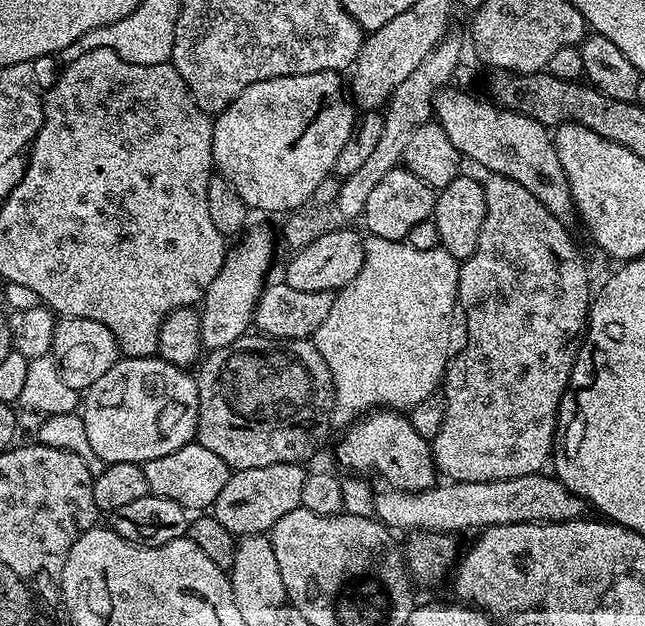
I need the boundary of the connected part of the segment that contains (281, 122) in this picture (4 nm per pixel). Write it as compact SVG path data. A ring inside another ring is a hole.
M319 72L318 74L294 74L293 76L283 76L282 78L266 78L262 82L254 82L254 86L246 86L226 110L222 110L212 121L212 163L215 171L224 176L226 182L238 192L238 197L242 198L249 210L256 208L260 212L284 212L283 214L292 214L297 210L303 209L304 204L309 199L315 197L316 191L322 182L333 175L332 167L334 162L338 162L338 154L342 146L346 146L346 138L350 138L352 128L356 125L357 109L346 91L346 84L342 81L339 72Z

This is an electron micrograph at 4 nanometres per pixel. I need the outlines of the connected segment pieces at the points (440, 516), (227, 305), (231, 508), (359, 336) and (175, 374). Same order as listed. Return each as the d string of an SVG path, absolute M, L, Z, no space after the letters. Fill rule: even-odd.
M535 472L522 478L506 478L494 482L437 482L421 492L403 492L397 490L385 490L374 500L374 516L381 524L387 524L389 529L408 528L412 532L447 532L449 534L461 534L460 532L470 528L483 530L492 528L496 524L549 524L550 522L566 522L578 520L585 515L586 505L584 501L576 497L573 492L566 490L562 482L555 475Z
M264 226L252 228L236 242L239 243L233 249L231 247L227 251L222 270L205 289L202 307L199 309L205 349L230 346L234 341L241 340L253 327L256 304L266 286L266 276L274 256L274 238Z
M304 464L254 466L233 471L226 486L222 486L222 494L218 494L214 515L237 538L271 533L274 522L282 514L290 514L290 510L300 507L305 475Z
M369 235L365 239L364 261L362 262L362 270L358 270L358 278L354 278L354 282L350 282L345 288L335 293L334 306L330 306L330 314L326 314L326 319L322 321L322 326L318 326L314 337L318 354L322 354L322 358L326 358L326 366L330 366L330 374L334 378L336 405L332 411L333 425L348 426L357 418L377 409L410 410L414 406L418 406L418 402L422 402L422 398L430 398L430 394L441 387L444 373L448 371L450 353L453 351L452 311L455 313L458 308L456 291L458 290L460 266L461 261L455 260L445 248L414 250L414 246L410 246L403 240L378 238L373 235Z
M120 358L83 393L82 417L91 449L105 464L130 462L142 466L154 458L162 458L162 454L174 454L174 450L193 443L198 418L196 376L159 358Z

